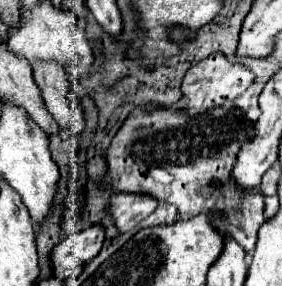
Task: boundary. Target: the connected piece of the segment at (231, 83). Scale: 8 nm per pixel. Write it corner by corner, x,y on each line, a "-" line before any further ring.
211,54
205,60
197,62
195,66
191,66
183,78
183,94
189,98
187,114
195,116
201,114
205,110
211,110
215,106
223,106
223,104
231,104
239,94
243,94
255,80
253,70
249,70
245,64
239,62
231,62
225,54

